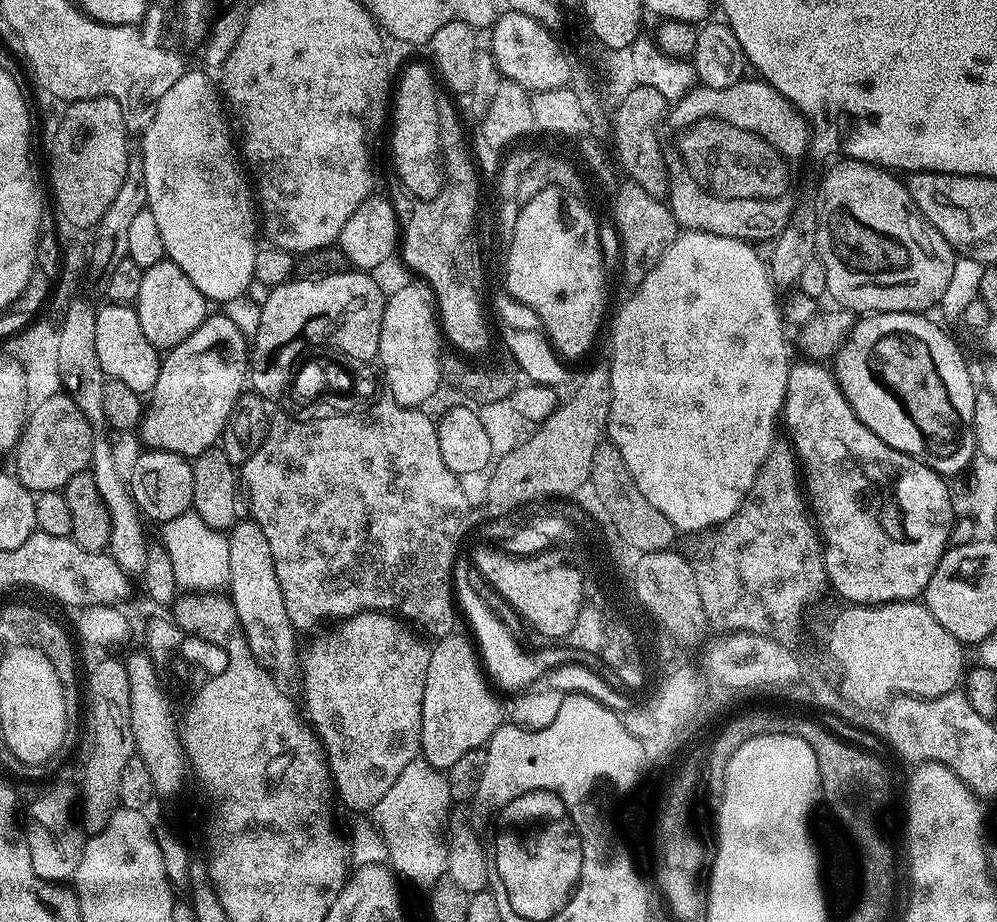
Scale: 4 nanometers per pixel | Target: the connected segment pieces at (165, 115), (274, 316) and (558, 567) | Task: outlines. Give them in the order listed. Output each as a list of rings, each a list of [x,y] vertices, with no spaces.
[[[185,71],[182,78],[174,82],[166,94],[159,100],[155,110],[155,116],[150,122],[148,128],[143,129],[142,147],[144,149],[144,169],[146,170],[146,194],[148,195],[148,206],[158,222],[158,231],[162,234],[162,242],[167,259],[173,260],[176,265],[184,271],[186,278],[198,286],[198,290],[207,296],[209,301],[225,302],[232,298],[238,298],[245,295],[248,291],[248,284],[251,282],[254,274],[254,258],[258,251],[256,244],[256,232],[258,236],[258,204],[254,199],[253,189],[250,187],[249,177],[246,175],[245,165],[238,155],[238,144],[232,141],[232,136],[228,133],[228,124],[224,121],[224,112],[226,113],[219,89],[217,85],[202,72]]]
[[[349,270],[317,280],[293,278],[273,288],[270,298],[261,304],[263,319],[250,344],[251,391],[269,402],[283,397],[288,385],[286,374],[293,362],[288,348],[292,347],[335,348],[357,362],[375,361],[380,354],[386,292],[368,276],[371,275],[364,270]]]
[[[556,550],[547,554],[517,556],[515,560],[494,558],[489,554],[479,554],[477,559],[480,564],[475,571],[514,609],[521,621],[524,619],[538,635],[549,636],[552,639],[549,641],[559,641],[556,640],[559,636],[560,639],[568,637],[586,595],[586,584],[584,588],[579,567],[576,569],[567,564]]]

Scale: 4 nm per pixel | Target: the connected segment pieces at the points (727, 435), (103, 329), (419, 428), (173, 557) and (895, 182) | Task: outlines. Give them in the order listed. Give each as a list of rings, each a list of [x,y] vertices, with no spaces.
[[[681,231],[675,242],[665,252],[661,252],[660,261],[649,270],[644,281],[635,285],[633,292],[636,293],[621,306],[612,324],[612,360],[608,364],[612,397],[606,436],[622,454],[626,470],[634,474],[638,490],[642,490],[650,506],[662,510],[662,514],[666,514],[666,518],[670,518],[672,525],[681,533],[707,533],[734,515],[777,439],[776,424],[778,428],[784,410],[790,367],[788,340],[784,337],[786,321],[781,305],[776,305],[778,289],[772,285],[765,257],[760,257],[752,248],[755,247],[747,240],[726,238],[709,232]]]
[[[111,302],[105,303],[105,305],[105,308],[97,307],[97,320],[94,322],[94,347],[98,349],[98,362],[102,362],[105,377],[108,380],[122,382],[122,386],[130,386],[130,390],[135,392],[151,393],[153,386],[158,382],[161,353],[150,342],[150,338],[146,338],[146,334],[142,334],[142,322],[138,322],[138,314],[133,305]]]
[[[385,398],[370,405],[368,412],[344,412],[341,416],[320,416],[317,420],[288,420],[289,413],[280,410],[277,416],[275,413],[269,419],[268,433],[262,446],[258,446],[258,450],[254,450],[242,466],[242,488],[248,491],[251,519],[262,528],[270,542],[282,599],[295,629],[312,628],[331,616],[333,621],[339,622],[360,612],[386,612],[415,626],[425,637],[451,636],[457,631],[458,605],[452,587],[452,568],[458,559],[456,551],[460,548],[464,519],[468,516],[468,496],[460,485],[463,484],[461,477],[455,476],[450,466],[442,462],[442,450],[438,450],[437,421],[431,420],[424,411],[423,407],[404,408],[397,400]]]
[[[191,510],[159,527],[161,549],[170,558],[179,589],[192,594],[212,594],[229,585],[230,550],[228,536],[207,526]]]
[[[840,158],[833,164],[836,165],[824,176],[824,201],[818,204],[818,223],[816,225],[816,255],[822,262],[822,266],[826,266],[827,295],[832,296],[831,303],[842,308],[849,308],[857,314],[873,312],[918,312],[924,314],[929,311],[927,308],[935,309],[940,303],[942,294],[946,294],[946,286],[954,274],[954,266],[958,259],[957,253],[946,242],[946,238],[942,238],[942,234],[938,234],[938,230],[925,218],[922,210],[918,210],[918,206],[914,206],[914,198],[910,198],[907,183],[899,175],[893,174],[889,169],[877,168],[875,164],[867,164],[861,160]]]

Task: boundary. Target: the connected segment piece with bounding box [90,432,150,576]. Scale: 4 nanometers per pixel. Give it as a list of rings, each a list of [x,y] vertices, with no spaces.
[[[92,432],[90,471],[110,514],[111,532],[108,553],[126,574],[138,576],[143,573],[150,555],[144,532],[146,526],[143,516],[140,515],[140,508],[134,502],[132,492],[128,488],[127,479],[123,471],[120,472],[118,468],[118,460],[114,456],[114,448],[110,441],[110,432]]]

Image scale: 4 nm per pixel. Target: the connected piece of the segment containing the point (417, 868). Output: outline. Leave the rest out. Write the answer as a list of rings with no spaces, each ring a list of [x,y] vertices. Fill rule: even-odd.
[[[423,758],[414,759],[374,809],[374,823],[389,848],[391,867],[412,884],[431,886],[448,871],[446,825],[453,805],[452,788],[444,776]]]

